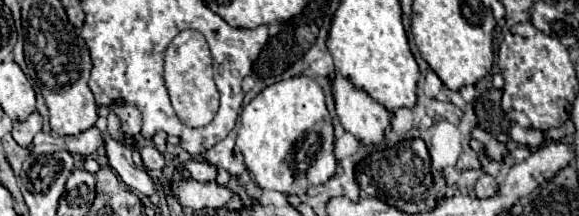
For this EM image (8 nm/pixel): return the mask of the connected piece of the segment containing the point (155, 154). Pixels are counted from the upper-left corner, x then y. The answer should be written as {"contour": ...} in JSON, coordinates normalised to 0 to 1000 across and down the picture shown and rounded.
{"contour":[[[264,671],[247,681],[247,690],[244,690],[244,727],[247,727],[247,755],[250,755],[261,792],[268,792],[268,801],[275,801],[275,792],[282,782],[282,764],[285,764],[282,718],[278,718],[278,708],[271,699],[271,681],[264,681]]]}

